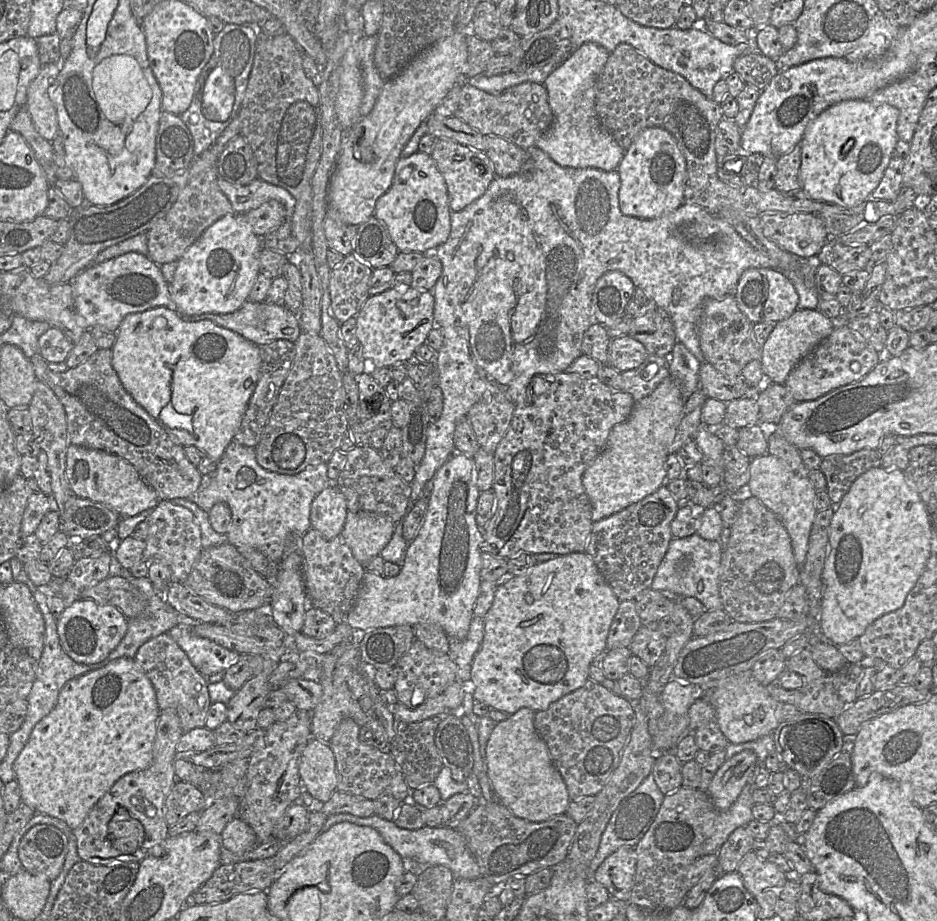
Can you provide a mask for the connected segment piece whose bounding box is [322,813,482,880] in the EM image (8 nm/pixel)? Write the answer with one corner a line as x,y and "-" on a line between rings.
339,813
327,816
322,832
340,822
351,822
360,826
368,826
376,829
384,841
401,856
406,864
416,864
416,866
422,867
443,865
451,870
455,879
473,880
482,876
480,868
469,851
464,837
453,828
439,828
425,825
417,830
408,830
400,828
394,821
388,821
376,814
362,818
353,814

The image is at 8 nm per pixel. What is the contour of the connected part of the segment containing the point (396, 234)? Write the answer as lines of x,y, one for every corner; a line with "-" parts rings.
415,152
397,161
390,188
380,196
374,215
384,223
400,252
432,254
451,231
449,196
445,179
428,154

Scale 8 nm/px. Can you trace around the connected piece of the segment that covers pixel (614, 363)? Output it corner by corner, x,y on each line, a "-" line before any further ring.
627,334
610,340
607,365
621,373
638,368
648,356
644,345

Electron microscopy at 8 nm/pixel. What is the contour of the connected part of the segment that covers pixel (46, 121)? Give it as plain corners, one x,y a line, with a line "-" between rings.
59,63
43,65
37,77
30,84
27,92
26,108
34,127
37,132
49,142
59,133
56,108
50,99
51,87
56,84
59,72

